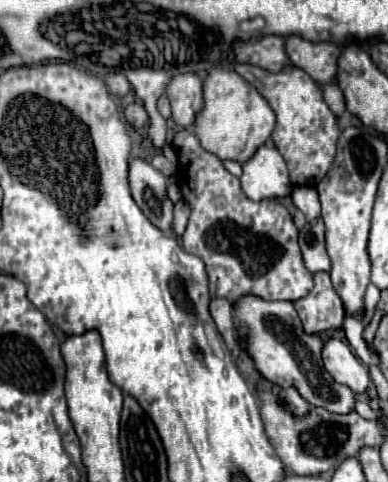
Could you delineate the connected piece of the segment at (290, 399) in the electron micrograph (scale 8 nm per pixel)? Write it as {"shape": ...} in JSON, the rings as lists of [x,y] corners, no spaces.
{"shape":[[[287,388],[285,390],[285,406],[289,412],[301,416],[301,414],[307,414],[311,404],[297,392],[297,388]]]}

